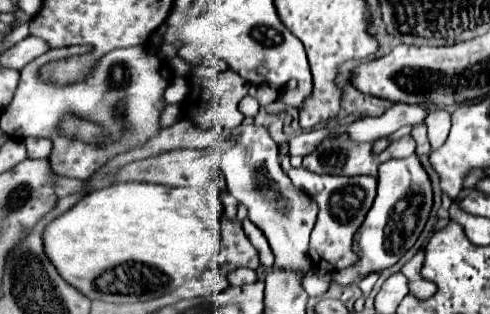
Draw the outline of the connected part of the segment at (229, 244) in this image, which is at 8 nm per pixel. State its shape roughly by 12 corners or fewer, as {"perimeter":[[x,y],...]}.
{"perimeter":[[222,218],[226,268],[258,268],[258,252],[242,226]]}

